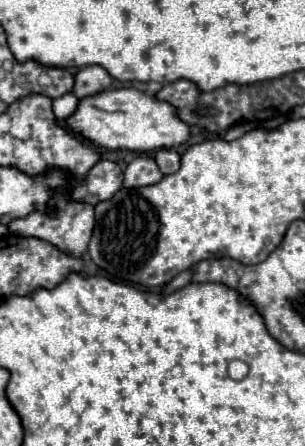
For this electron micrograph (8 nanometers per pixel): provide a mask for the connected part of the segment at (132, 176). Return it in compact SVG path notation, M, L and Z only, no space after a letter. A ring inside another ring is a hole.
M152 156L134 158L124 170L124 186L126 188L142 188L162 180L162 172Z

